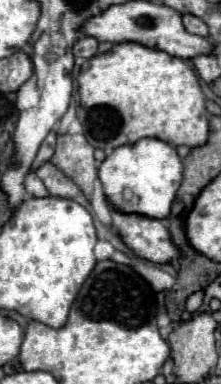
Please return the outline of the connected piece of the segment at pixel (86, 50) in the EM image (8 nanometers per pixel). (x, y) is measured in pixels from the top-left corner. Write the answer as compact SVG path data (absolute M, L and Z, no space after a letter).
M80 35L78 41L74 43L74 55L76 57L82 57L82 59L90 59L96 55L96 49L98 49L98 41L94 37L84 37Z

